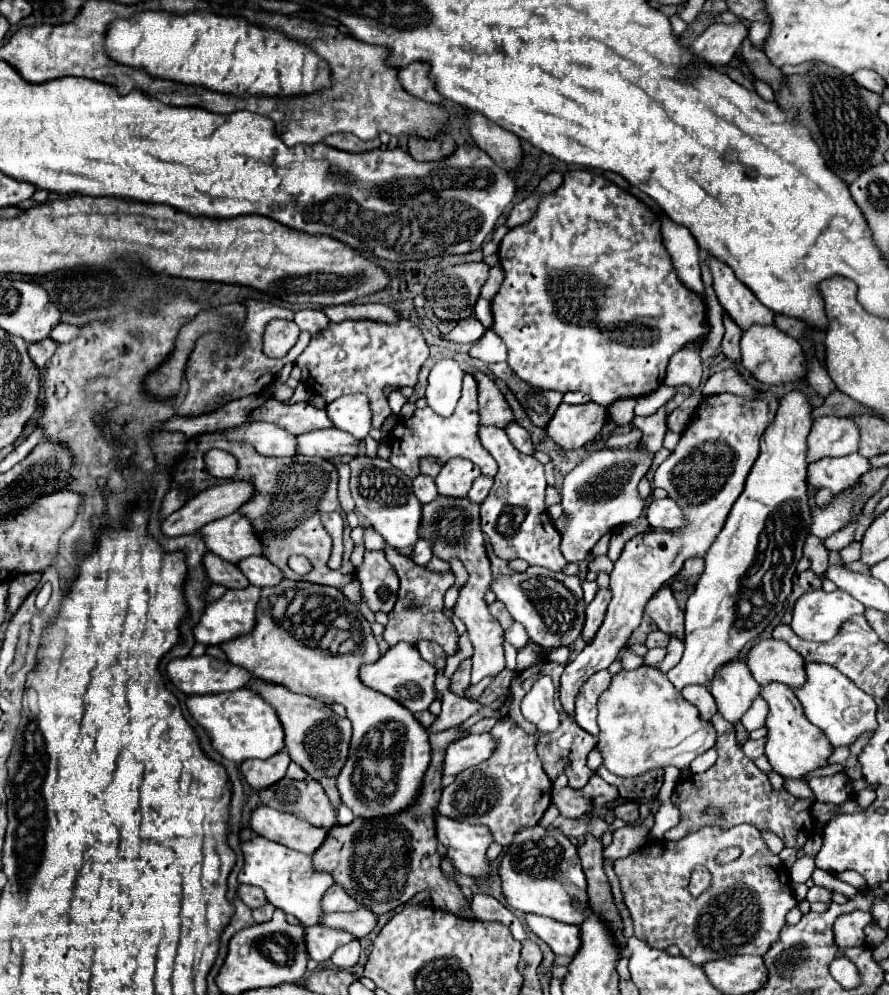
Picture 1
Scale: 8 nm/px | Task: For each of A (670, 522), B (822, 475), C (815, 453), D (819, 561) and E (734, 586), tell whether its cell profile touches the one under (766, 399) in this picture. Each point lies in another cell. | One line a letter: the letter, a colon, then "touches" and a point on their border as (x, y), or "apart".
A: touches (682, 514)
B: apart
C: apart
D: apart
E: touches (744, 481)

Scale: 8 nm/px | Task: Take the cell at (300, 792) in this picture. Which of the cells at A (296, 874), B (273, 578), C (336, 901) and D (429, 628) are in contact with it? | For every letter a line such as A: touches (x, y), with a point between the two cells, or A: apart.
A: apart
B: apart
C: apart
D: apart

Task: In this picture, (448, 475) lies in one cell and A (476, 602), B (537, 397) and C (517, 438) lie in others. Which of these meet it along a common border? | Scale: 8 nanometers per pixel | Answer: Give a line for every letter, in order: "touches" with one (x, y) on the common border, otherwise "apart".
A: touches (451, 496)
B: apart
C: apart

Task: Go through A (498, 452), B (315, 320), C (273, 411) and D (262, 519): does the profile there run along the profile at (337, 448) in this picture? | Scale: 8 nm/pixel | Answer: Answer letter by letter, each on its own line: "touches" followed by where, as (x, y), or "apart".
A: apart
B: apart
C: touches (314, 429)
D: touches (314, 456)

